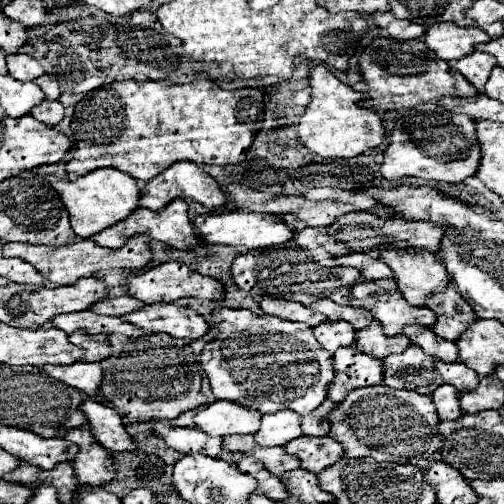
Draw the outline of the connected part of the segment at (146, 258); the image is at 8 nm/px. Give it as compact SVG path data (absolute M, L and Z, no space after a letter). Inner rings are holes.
M135 235L129 239L129 243L123 249L105 249L99 247L91 239L77 239L71 245L65 247L47 247L47 245L29 245L29 243L5 243L3 255L5 257L19 257L31 263L43 277L53 283L53 287L63 287L63 285L73 285L83 277L91 277L97 271L105 269L143 269L151 261L151 247L149 247L149 237L145 235Z

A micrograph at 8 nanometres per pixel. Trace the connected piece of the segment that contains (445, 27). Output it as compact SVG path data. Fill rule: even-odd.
M435 23L427 29L423 41L443 61L461 59L475 51L477 43L485 43L491 37L479 27L459 27L455 23Z

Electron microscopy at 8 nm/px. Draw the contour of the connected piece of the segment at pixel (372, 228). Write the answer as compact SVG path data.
M355 211L355 213L347 213L343 215L337 223L327 227L327 233L333 239L343 241L351 251L365 251L369 253L371 249L381 249L381 247L389 247L389 245L399 245L399 249L425 249L429 253L437 253L441 247L441 237L445 233L445 229L441 229L441 225L429 223L429 221L407 221L403 217L379 217L373 215L369 211Z

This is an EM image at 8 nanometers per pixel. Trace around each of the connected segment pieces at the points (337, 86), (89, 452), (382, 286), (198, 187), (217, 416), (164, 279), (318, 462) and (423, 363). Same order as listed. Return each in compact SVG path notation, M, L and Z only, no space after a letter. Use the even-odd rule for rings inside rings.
M325 65L313 67L309 85L311 85L313 99L305 115L301 117L301 123L297 125L299 139L303 141L305 147L321 155L323 159L341 159L341 145L345 145L345 141L353 137L353 133L349 133L349 125L353 125L349 117L357 117L357 105L359 101L365 99L365 93L359 93L353 87L341 83ZM341 125L345 125L345 129L341 129Z
M73 429L71 433L65 435L65 439L79 445L79 453L73 461L73 467L75 467L77 479L81 483L91 485L91 487L99 487L99 485L105 485L115 479L117 469L113 465L111 467L107 465L107 459L111 457L111 453L93 439L91 431Z
M379 279L379 281L363 281L363 283L357 283L353 289L351 289L351 305L355 307L361 307L361 309L367 309L377 321L381 321L383 325L383 333L393 337L393 335L399 335L403 333L403 329L407 325L425 325L425 327L431 327L435 325L437 321L437 315L427 309L427 307L415 307L415 305L409 305L403 297L401 297L401 291L397 289L397 283L393 279Z
M181 161L171 165L169 169L165 169L161 175L157 175L155 179L151 179L145 187L143 187L143 195L141 195L141 207L151 209L151 211L159 211L165 205L169 205L169 201L173 199L191 199L197 201L209 209L217 209L227 205L227 197L221 189L221 185L203 171L203 167L199 167L197 163L189 163L189 161Z
M215 401L195 415L195 423L207 435L255 435L261 429L261 413L231 401Z
M175 261L157 265L157 303L175 303L183 297L223 299L225 287L217 279L195 273Z
M299 437L295 441L289 441L289 445L285 445L285 451L299 457L301 467L315 475L345 455L343 445L339 445L333 437Z
M411 345L399 355L389 355L383 359L385 365L385 385L393 389L411 389L417 393L431 395L433 389L443 385L441 375L433 369L433 357L423 353L417 345Z

